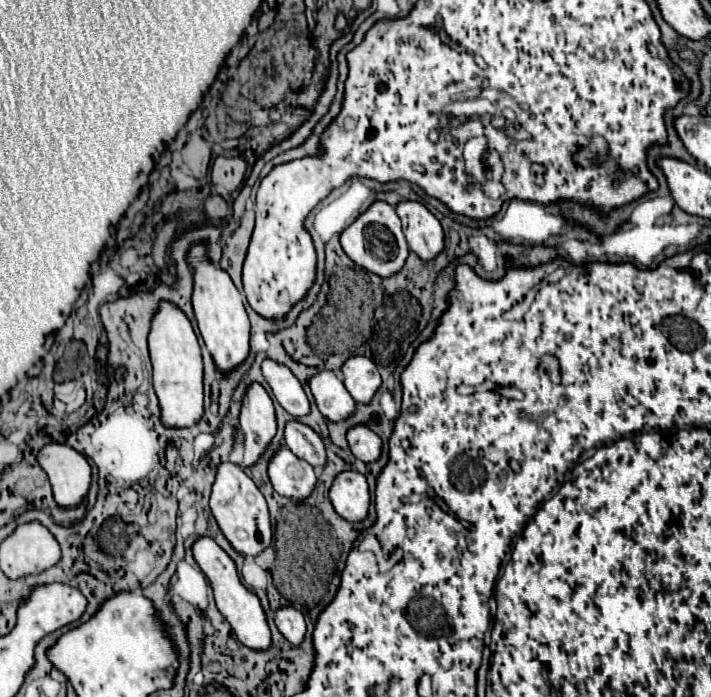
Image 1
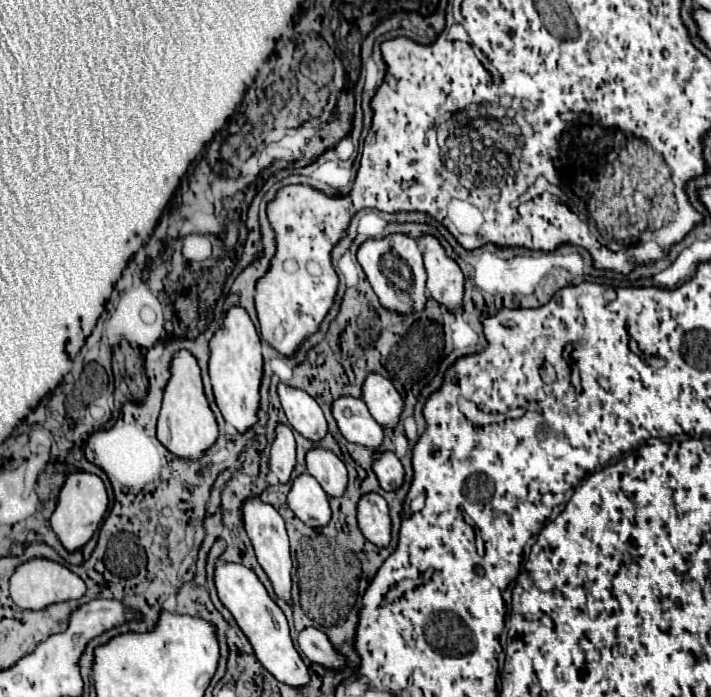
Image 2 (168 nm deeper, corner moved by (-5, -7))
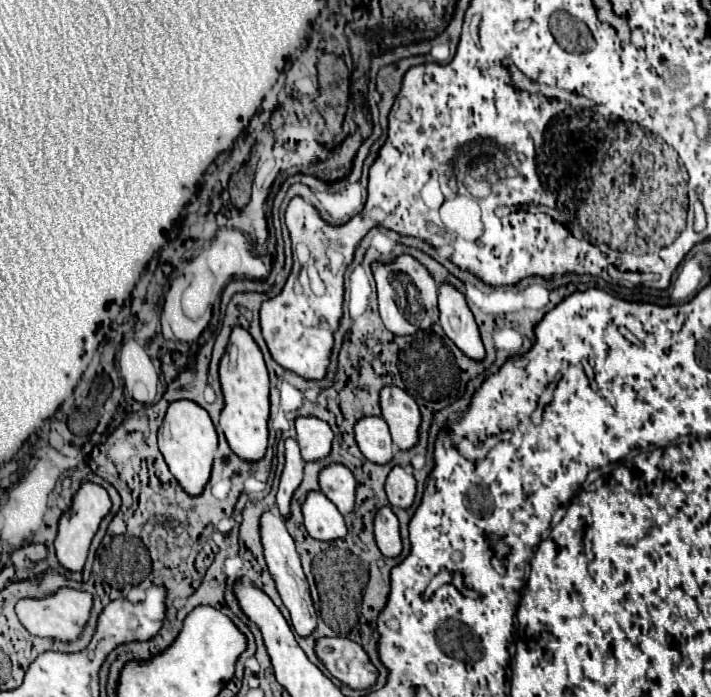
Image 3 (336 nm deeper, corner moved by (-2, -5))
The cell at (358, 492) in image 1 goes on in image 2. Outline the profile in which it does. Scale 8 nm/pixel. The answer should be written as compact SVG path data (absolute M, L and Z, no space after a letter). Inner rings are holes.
M364 494L356 504L356 518L360 532L376 546L388 546L390 542L390 516L386 500L376 494Z

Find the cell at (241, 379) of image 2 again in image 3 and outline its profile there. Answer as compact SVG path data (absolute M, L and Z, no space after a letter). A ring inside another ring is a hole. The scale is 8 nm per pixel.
M235 328L219 364L221 388L225 394L225 408L221 412L221 428L225 432L229 448L245 462L257 462L265 456L269 440L269 374L263 354L251 334L243 328Z

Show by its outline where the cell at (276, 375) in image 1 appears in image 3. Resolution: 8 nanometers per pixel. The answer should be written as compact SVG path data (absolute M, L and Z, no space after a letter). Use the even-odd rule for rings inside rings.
M297 418L295 428L301 446L301 458L305 462L317 462L329 456L333 432L327 422L317 418Z

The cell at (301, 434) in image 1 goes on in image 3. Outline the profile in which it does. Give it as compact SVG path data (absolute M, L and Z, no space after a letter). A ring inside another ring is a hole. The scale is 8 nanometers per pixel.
M331 464L319 474L321 492L337 506L341 514L349 514L355 508L357 480L353 472L341 464Z

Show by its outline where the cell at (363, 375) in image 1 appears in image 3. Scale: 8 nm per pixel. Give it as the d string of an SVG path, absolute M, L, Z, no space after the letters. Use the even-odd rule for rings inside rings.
M387 386L381 390L383 420L391 428L393 442L401 450L411 450L419 442L421 412L417 402L401 388Z

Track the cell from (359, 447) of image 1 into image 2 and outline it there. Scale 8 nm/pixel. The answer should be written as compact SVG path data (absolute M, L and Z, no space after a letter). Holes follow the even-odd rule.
M390 450L372 454L372 470L384 490L396 490L402 484L404 468L402 468L398 456Z

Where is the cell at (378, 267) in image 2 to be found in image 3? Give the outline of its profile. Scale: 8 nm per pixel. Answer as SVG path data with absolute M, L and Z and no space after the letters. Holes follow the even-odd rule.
M403 254L393 264L373 264L373 274L377 282L381 320L389 332L395 336L407 336L417 330L429 330L439 320L437 282L413 256Z

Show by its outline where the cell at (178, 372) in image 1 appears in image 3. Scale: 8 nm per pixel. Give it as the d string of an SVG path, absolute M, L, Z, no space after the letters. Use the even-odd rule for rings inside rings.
M191 400L173 402L159 428L159 450L183 492L189 496L201 496L211 478L211 464L217 450L217 432L209 414Z

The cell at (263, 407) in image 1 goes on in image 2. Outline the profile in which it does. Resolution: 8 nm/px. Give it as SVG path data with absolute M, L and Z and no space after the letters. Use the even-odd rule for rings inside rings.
M278 424L274 442L270 444L268 468L278 476L280 482L290 480L290 472L294 468L294 456L296 456L296 442L292 430L284 424Z

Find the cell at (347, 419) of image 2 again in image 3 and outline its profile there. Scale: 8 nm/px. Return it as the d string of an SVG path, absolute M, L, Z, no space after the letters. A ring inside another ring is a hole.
M363 418L355 424L355 438L363 456L373 464L387 464L393 460L393 442L389 426L383 418Z

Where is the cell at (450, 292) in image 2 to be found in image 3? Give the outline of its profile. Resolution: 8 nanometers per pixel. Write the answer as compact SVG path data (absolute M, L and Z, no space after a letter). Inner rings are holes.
M439 284L439 324L449 340L471 360L485 358L485 346L479 336L477 322L463 298L463 294L451 284Z

